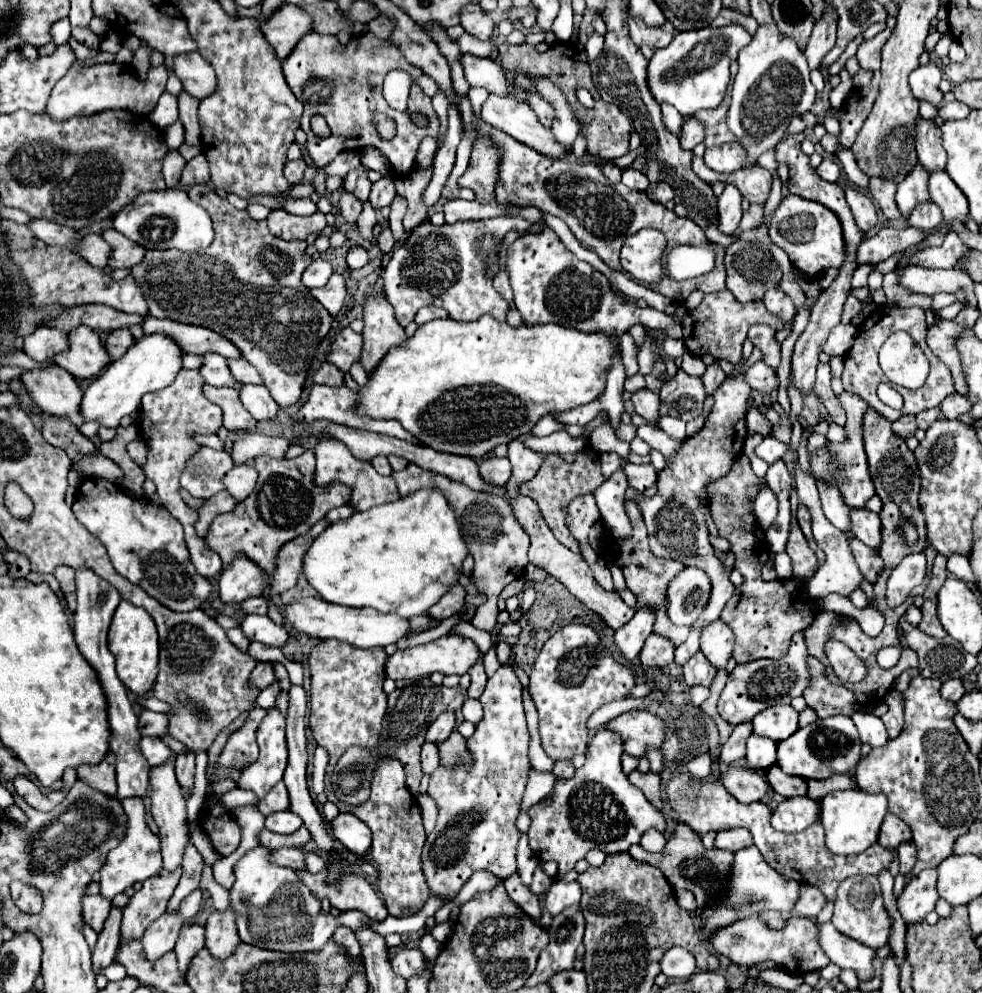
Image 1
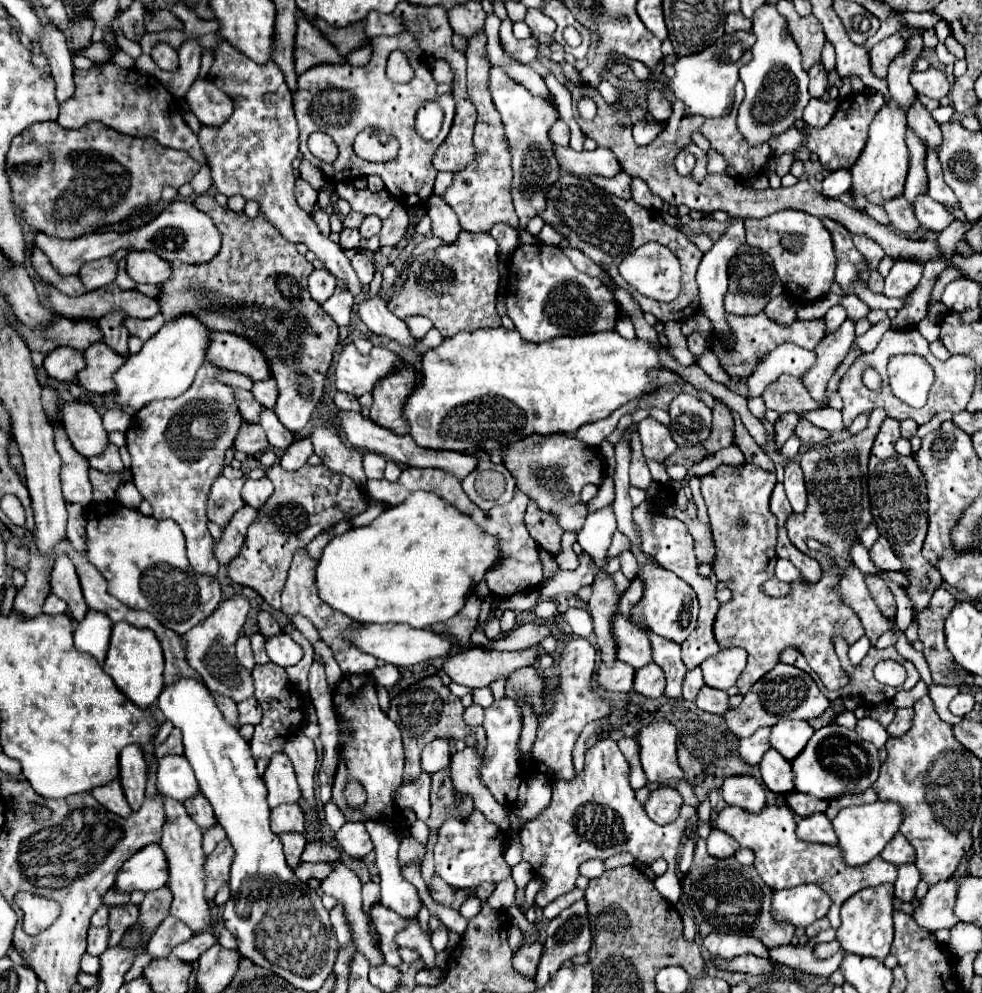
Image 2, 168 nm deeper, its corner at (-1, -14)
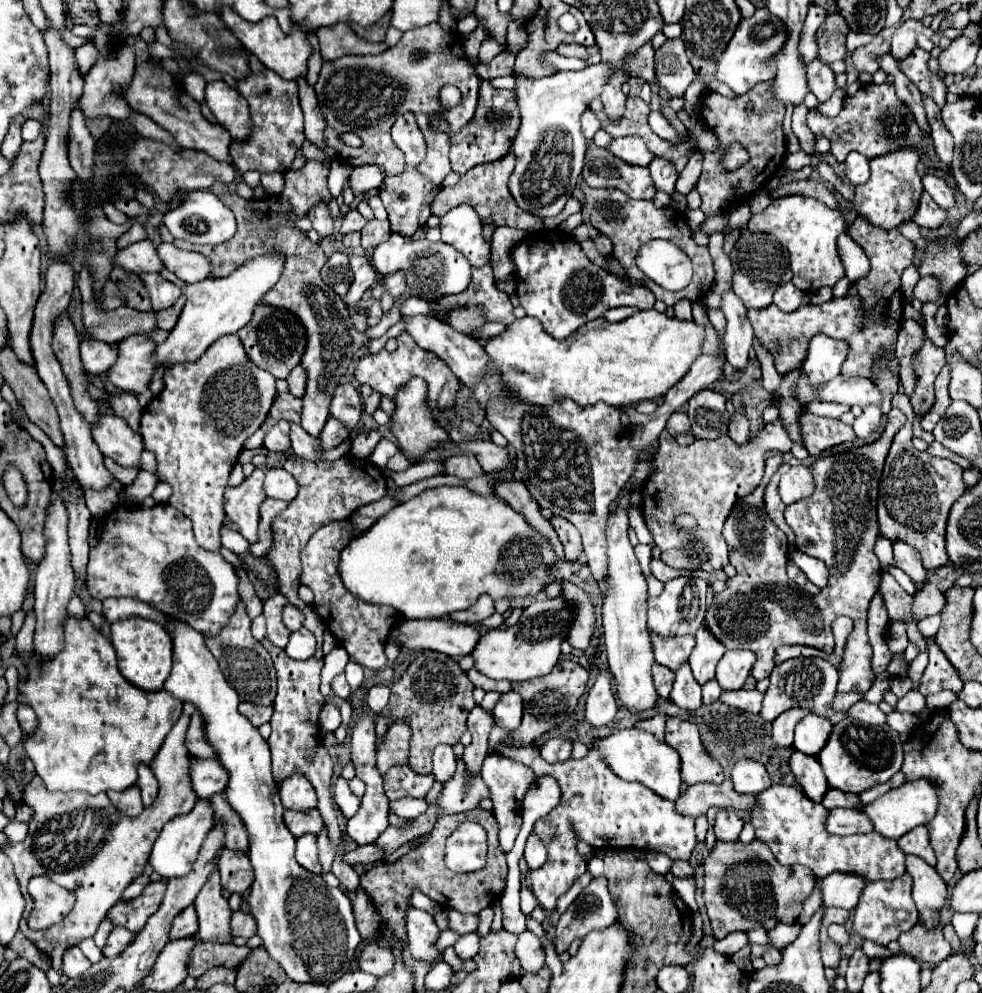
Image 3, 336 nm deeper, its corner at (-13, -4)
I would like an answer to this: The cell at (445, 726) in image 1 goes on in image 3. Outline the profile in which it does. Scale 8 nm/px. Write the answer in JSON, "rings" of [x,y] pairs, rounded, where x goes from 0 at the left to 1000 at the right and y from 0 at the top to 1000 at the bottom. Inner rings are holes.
{"rings":[[[446,751],[442,755],[442,783],[444,788],[456,788],[464,777],[464,763],[458,751]]]}

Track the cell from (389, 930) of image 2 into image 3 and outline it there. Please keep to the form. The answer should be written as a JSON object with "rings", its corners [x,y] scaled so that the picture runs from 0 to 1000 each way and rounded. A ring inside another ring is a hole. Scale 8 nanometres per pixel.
{"rings":[[[418,914],[413,922],[413,935],[415,935],[415,955],[424,967],[436,967],[444,969],[448,965],[448,959],[444,957],[446,947],[446,933],[442,924],[426,914]]]}

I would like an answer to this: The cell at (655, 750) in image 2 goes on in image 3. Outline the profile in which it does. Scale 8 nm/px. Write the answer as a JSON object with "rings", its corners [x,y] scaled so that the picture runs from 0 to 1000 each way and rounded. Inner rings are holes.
{"rings":[[[682,721],[678,727],[678,747],[692,759],[695,785],[699,792],[713,788],[737,788],[737,775],[715,751],[711,731],[707,727]]]}

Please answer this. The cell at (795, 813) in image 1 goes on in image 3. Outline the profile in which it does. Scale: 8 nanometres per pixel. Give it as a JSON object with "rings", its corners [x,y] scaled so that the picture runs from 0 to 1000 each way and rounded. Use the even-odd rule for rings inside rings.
{"rings":[[[862,814],[845,816],[841,834],[845,840],[851,840],[851,842],[882,840],[882,838],[890,836],[890,832],[886,832],[886,824],[882,824],[882,820],[878,820],[878,816],[862,816]]]}

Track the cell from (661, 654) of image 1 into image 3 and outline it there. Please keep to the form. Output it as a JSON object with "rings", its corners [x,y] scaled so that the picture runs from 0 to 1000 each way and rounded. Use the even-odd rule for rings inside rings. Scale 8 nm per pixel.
{"rings":[[[666,669],[666,671],[664,671],[664,679],[666,679],[668,697],[672,699],[672,703],[678,705],[678,703],[682,701],[684,689],[686,689],[686,677],[684,677],[684,675],[678,675],[678,673],[672,671],[672,669]]]}

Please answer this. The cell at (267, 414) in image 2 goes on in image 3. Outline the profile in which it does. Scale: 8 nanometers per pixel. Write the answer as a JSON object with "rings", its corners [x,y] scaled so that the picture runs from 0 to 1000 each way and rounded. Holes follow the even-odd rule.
{"rings":[[[297,427],[295,443],[297,443],[297,453],[301,459],[310,463],[318,463],[318,465],[326,463],[328,449],[324,449],[324,441],[312,437],[312,433],[308,433],[305,427]]]}

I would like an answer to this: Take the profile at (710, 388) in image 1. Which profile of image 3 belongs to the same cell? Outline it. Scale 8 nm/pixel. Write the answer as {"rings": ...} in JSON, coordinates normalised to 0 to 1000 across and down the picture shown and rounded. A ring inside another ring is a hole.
{"rings":[[[747,417],[747,421],[743,423],[743,431],[741,431],[741,439],[749,445],[749,447],[760,447],[764,443],[762,439],[762,423],[758,417]]]}

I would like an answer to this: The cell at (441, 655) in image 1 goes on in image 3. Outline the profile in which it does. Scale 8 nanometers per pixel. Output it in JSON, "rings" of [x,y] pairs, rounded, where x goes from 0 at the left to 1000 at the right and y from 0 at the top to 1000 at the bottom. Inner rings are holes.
{"rings":[[[550,598],[536,614],[536,626],[527,626],[519,632],[503,632],[497,634],[487,651],[483,653],[481,661],[485,665],[485,673],[503,685],[540,685],[546,681],[560,679],[566,671],[572,655],[572,647],[582,628],[582,608],[572,600],[560,604],[558,600]]]}

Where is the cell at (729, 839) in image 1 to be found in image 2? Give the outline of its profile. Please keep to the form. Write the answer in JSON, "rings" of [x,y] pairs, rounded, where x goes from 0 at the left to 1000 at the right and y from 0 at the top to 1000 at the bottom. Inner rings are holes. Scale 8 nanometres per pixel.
{"rings":[[[725,836],[719,848],[721,848],[723,862],[733,864],[733,866],[747,862],[749,856],[754,854],[754,850],[747,844],[743,844],[739,838],[731,838],[731,836]]]}

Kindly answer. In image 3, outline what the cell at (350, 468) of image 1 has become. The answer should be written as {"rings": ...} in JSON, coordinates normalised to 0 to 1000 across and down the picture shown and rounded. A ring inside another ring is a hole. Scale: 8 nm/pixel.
{"rings":[[[348,385],[340,399],[338,399],[338,409],[336,409],[336,417],[346,423],[350,429],[354,429],[356,433],[360,433],[360,429],[367,423],[369,417],[369,401],[363,389],[358,389],[358,385]]]}

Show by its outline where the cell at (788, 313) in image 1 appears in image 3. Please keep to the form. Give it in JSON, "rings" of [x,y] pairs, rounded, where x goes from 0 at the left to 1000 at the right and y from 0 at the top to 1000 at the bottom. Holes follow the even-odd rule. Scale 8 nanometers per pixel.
{"rings":[[[807,284],[796,286],[790,294],[788,294],[788,306],[798,312],[798,314],[807,314],[813,312],[815,308],[823,306],[825,298],[821,294],[817,294],[815,290],[811,290]]]}

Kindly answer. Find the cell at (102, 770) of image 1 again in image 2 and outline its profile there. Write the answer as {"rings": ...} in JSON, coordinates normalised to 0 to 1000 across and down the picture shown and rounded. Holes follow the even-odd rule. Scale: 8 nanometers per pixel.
{"rings":[[[120,783],[114,785],[112,790],[106,790],[106,792],[96,794],[96,796],[94,796],[94,802],[96,802],[106,814],[110,814],[112,818],[116,818],[116,820],[120,820],[120,822],[132,822],[132,820],[134,820],[134,816],[132,816],[130,808],[128,808],[128,802],[126,802],[126,798],[124,798],[124,792],[122,792]]]}

